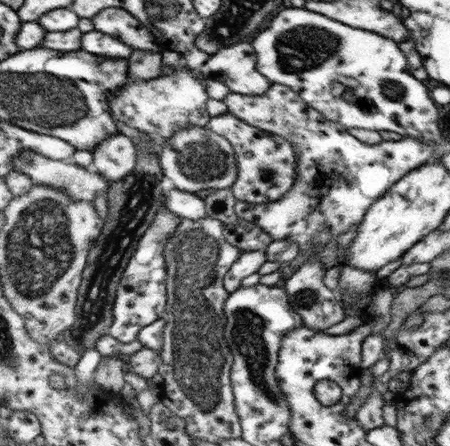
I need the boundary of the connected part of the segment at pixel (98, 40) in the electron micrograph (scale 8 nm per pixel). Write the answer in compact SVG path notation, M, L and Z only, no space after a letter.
M97 30L82 34L81 50L107 59L128 59L132 54L129 45L119 41L118 37Z

